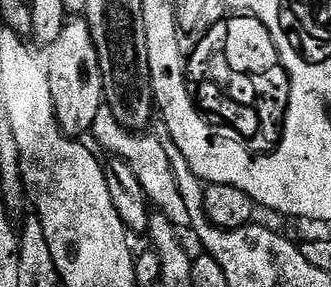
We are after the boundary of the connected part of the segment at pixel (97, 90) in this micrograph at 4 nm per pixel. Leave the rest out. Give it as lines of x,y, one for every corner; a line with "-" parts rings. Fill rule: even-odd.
75,16
68,20
61,36
57,36
57,40
53,40
53,44
46,51
45,65
49,88
53,91
55,115
61,128
72,136
86,135
93,120
97,120
97,112
105,104
99,53
93,44
86,17

